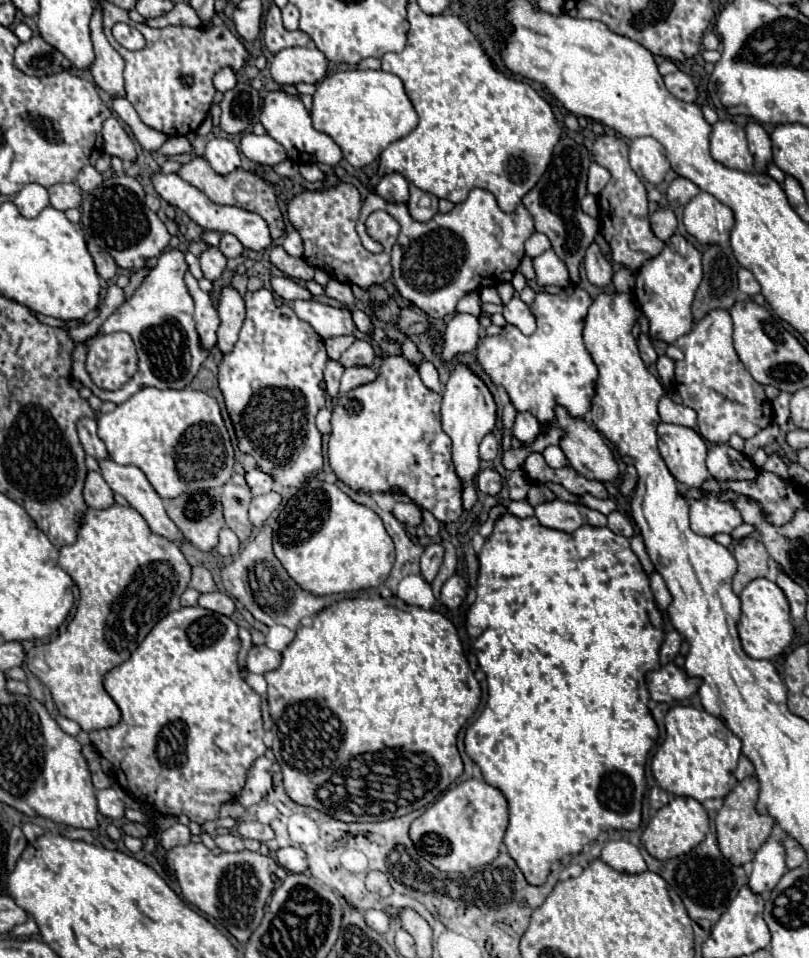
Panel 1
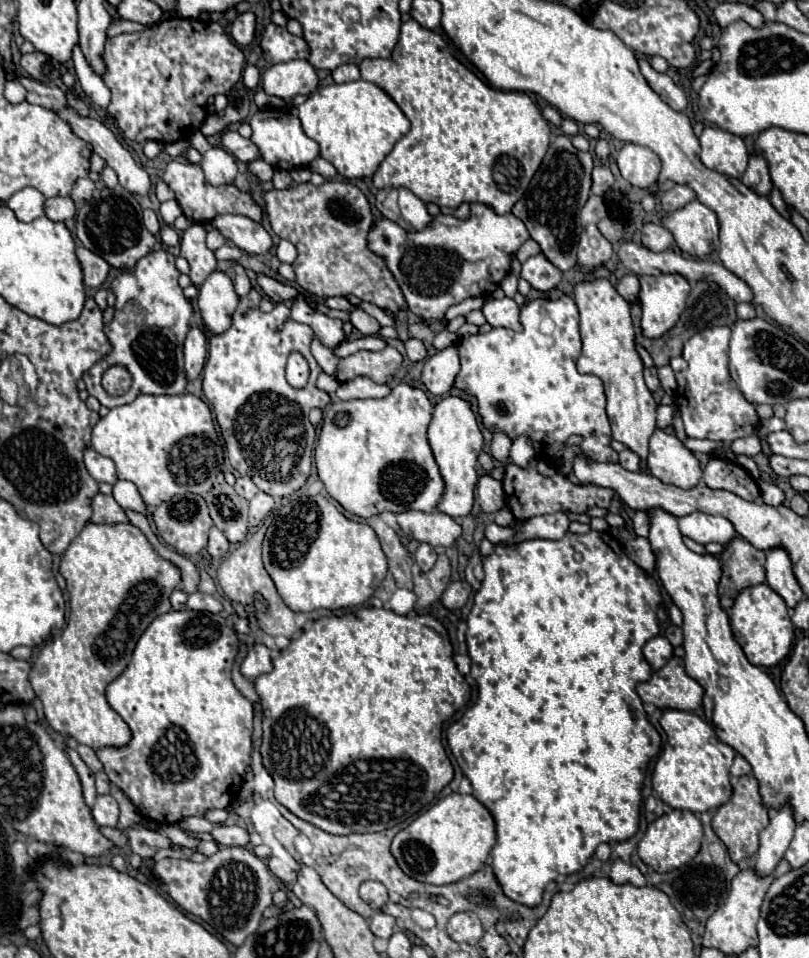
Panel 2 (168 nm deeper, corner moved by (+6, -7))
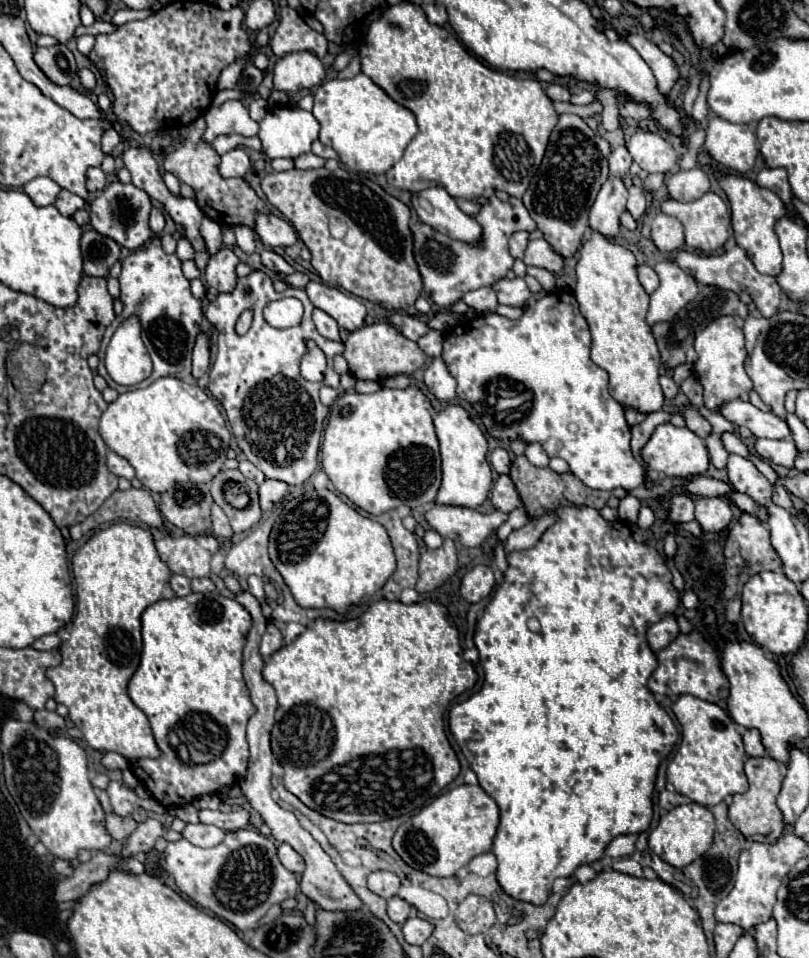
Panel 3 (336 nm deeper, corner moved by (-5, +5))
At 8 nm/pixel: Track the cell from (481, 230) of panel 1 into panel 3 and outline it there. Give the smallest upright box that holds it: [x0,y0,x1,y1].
[412,197,536,307]

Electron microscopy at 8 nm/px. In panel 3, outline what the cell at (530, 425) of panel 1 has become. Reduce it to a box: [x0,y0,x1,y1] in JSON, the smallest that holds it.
[526,443,550,467]

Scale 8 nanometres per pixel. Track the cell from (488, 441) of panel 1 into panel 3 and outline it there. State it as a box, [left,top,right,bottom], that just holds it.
[489,447,511,475]

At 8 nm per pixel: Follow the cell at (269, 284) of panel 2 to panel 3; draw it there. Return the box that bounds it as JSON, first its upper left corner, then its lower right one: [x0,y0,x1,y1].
[260,249,294,275]

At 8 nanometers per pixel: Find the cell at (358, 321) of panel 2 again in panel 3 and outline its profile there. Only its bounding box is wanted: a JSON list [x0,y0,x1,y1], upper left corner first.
[390,313,430,341]

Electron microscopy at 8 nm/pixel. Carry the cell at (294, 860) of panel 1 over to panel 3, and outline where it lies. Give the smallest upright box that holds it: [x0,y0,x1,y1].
[278,843,304,875]

